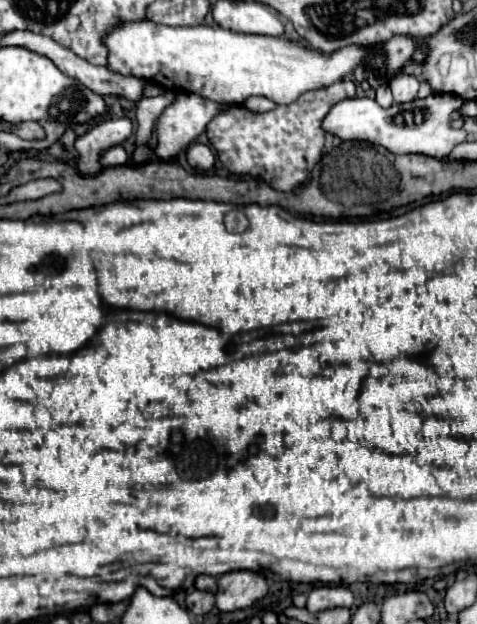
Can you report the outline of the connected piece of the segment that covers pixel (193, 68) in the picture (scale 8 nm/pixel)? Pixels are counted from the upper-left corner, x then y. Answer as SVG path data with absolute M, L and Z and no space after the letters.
M138 21L138 23L124 23L122 27L110 31L104 39L110 57L110 69L122 75L134 75L138 79L152 81L168 91L184 91L184 93L198 93L210 101L218 103L234 103L242 105L252 95L264 95L274 103L292 103L302 93L328 87L344 77L348 77L358 65L370 65L370 57L374 57L374 49L362 49L362 45L348 45L346 49L336 49L334 53L322 53L316 49L302 47L296 41L286 37L264 37L264 35L244 35L226 31L222 27L168 27L154 21Z

